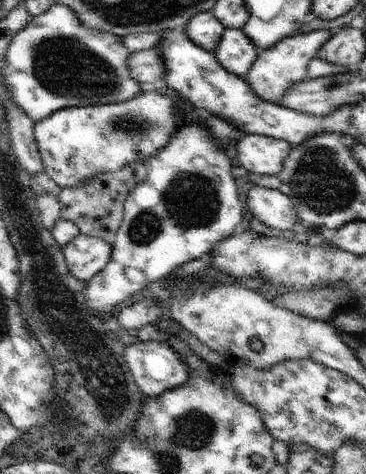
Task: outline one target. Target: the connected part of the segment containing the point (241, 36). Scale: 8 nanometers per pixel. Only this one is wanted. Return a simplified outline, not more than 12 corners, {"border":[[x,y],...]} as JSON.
{"border":[[226,28],[214,53],[224,69],[246,77],[258,54],[238,28]]}

